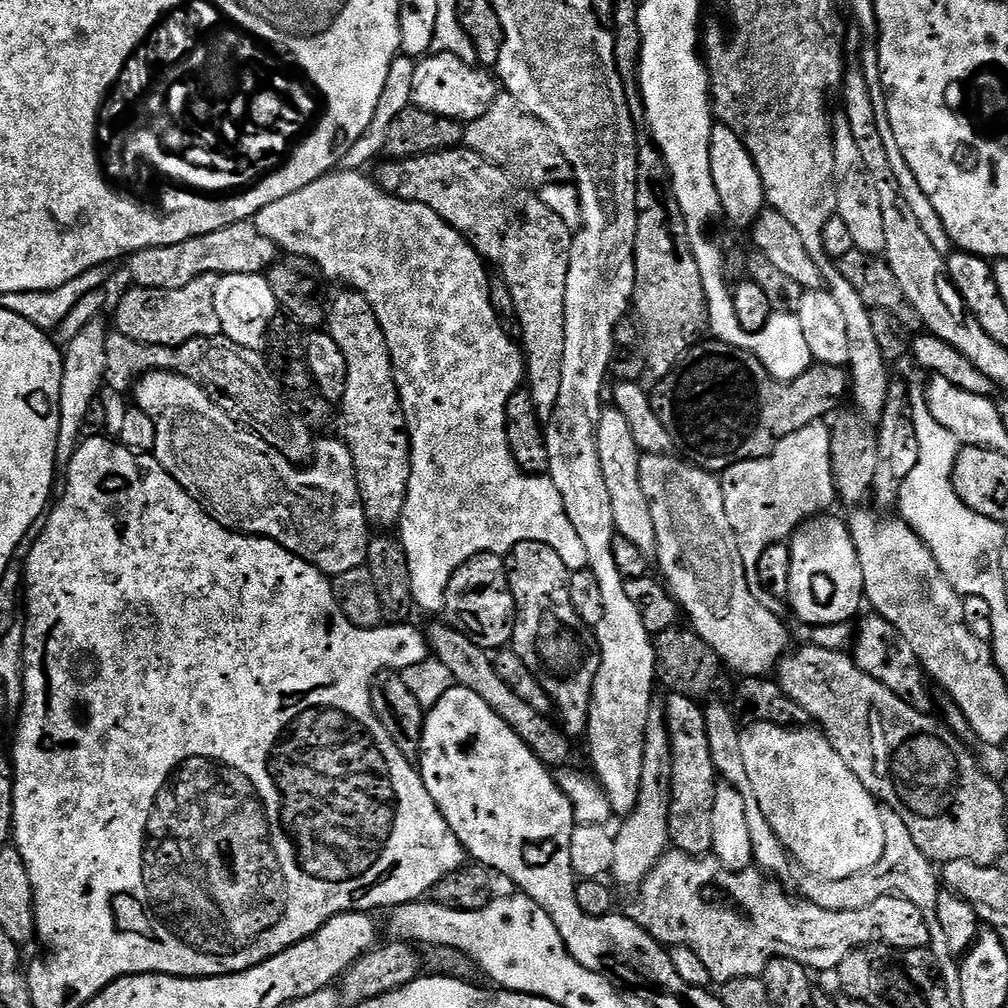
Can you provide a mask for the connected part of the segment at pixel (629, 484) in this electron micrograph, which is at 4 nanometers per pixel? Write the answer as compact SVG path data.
M615 406L605 407L596 427L596 437L598 458L602 462L602 478L606 478L606 490L610 490L610 506L614 506L617 533L630 538L630 542L634 542L634 546L644 552L655 553L654 518L650 518L650 506L646 502L646 494L640 481L642 453L634 442L634 434L630 434L630 422L626 422L626 414L622 414Z

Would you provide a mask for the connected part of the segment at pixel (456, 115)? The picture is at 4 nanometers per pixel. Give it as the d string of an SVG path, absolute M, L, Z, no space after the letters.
M429 54L419 61L412 72L412 100L417 108L445 116L451 120L467 122L482 118L498 95L498 80L495 75L487 76L479 67L463 64L450 54Z

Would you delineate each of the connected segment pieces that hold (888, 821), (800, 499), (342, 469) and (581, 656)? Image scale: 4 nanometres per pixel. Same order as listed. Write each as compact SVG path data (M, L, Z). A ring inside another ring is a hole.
M884 808L882 811L882 822L886 826L886 850L882 858L869 872L854 874L854 878L845 880L823 880L818 874L810 874L799 866L793 867L790 877L800 887L799 895L809 900L814 906L822 906L827 912L841 912L842 910L862 910L870 903L871 894L891 894L900 896L904 900L914 902L924 912L926 922L930 926L930 952L933 957L938 958L938 971L949 989L956 990L960 987L960 965L948 951L946 942L946 930L942 930L942 922L938 922L938 898L942 891L941 881L938 879L937 869L933 861L927 860L914 846L914 838L910 838L910 830L906 830L906 822L894 814L894 810ZM933 868L933 869L932 869ZM936 870L936 872L935 872ZM940 956L940 960L939 960Z
M817 422L810 426L802 426L802 430L790 434L790 438L782 438L782 442L778 442L778 446L768 456L738 462L719 477L726 518L730 518L730 526L738 538L738 550L746 566L746 578L751 582L750 594L754 594L754 598L758 598L758 602L762 602L762 606L766 606L766 610L770 610L775 616L785 615L786 604L785 601L774 598L774 594L766 594L766 586L762 586L762 582L755 580L758 574L758 558L762 558L766 546L787 541L804 521L821 515L825 510L831 509L828 507L832 503L834 505L837 503L838 493L832 477L831 441L832 429L827 423Z
M149 372L147 376L143 377L143 379L135 385L134 393L135 392L135 407L141 408L146 414L150 414L150 418L156 427L156 447L154 449L156 460L202 505L202 507L204 507L206 512L209 512L210 515L217 520L220 525L224 528L229 528L232 532L243 532L245 536L265 536L267 540L278 542L286 550L293 552L298 558L302 558L306 562L313 564L319 572L323 572L324 575L329 578L337 576L338 574L346 574L346 570L365 567L368 559L370 525L368 519L364 516L364 501L360 499L360 487L356 481L356 471L352 465L352 455L348 447L345 446L343 439L321 439L324 441L322 441L321 444L319 441L314 448L315 463L311 466L297 466L293 461L287 460L277 448L271 448L270 445L268 445L261 436L256 435L251 428L240 424L234 418L230 418L230 414L226 414L226 410L222 410L218 407L217 404L207 396L203 388L198 387L194 382L190 382L190 378L179 376L176 372Z
M518 542L518 546L506 553L504 565L516 603L516 631L512 633L511 651L516 652L522 662L526 662L530 674L538 678L542 690L546 690L546 694L552 699L553 709L557 713L560 711L559 723L565 734L569 738L583 737L588 730L594 678L600 665L600 650L596 646L593 629L584 624L582 618L578 618L578 610L574 610L574 602L570 602L569 570L562 558L558 558L558 553L542 542Z

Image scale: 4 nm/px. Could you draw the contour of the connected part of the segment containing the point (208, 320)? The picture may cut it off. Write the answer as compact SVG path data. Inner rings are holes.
M206 274L190 282L190 286L182 286L178 290L129 287L129 292L116 304L115 331L134 342L171 348L196 340L199 336L219 336L218 310L214 310L214 294L219 281L220 277Z

